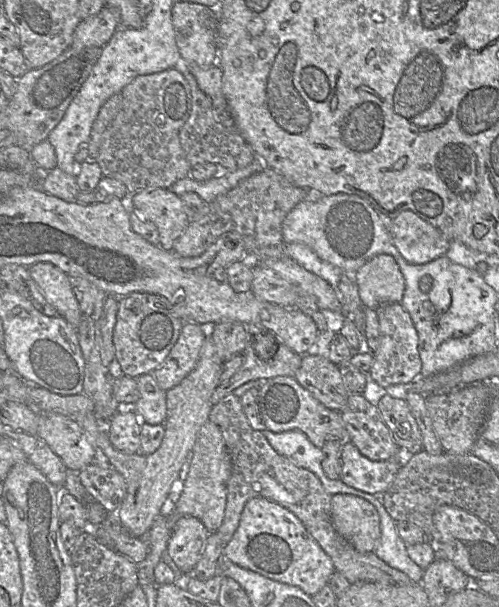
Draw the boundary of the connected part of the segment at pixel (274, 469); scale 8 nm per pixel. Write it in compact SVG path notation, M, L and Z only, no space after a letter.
M231 393L213 405L209 421L220 428L232 465L225 516L217 531L224 546L237 531L246 503L252 498L263 497L293 512L332 559L335 569L351 584L375 582L403 586L413 583L405 573L389 566L377 557L375 552L359 552L338 533L331 519L332 495L326 492L320 479L313 472L296 466L279 454L264 436L263 431L254 430L250 426L239 397Z

